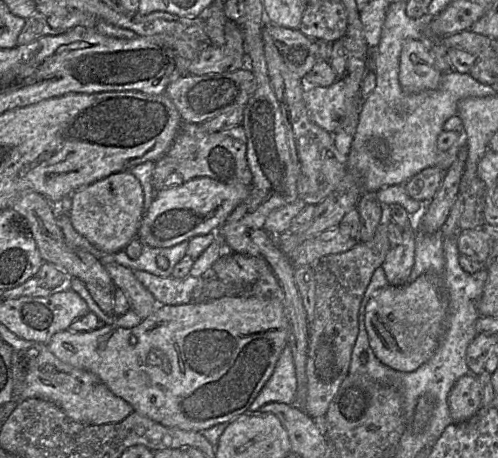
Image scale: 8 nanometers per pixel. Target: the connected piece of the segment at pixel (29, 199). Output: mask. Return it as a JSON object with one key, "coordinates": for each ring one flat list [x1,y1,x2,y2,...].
{"coordinates":[[36,192,25,193,11,204,11,208,23,217,23,221,29,228,28,234,35,240,43,262,53,264,64,273,77,277,84,283,97,283,115,290,116,287,105,266,98,259,83,249,73,249,67,245,56,219,53,203,43,195]]}

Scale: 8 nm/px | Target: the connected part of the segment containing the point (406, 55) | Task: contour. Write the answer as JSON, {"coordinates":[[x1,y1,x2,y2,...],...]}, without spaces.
{"coordinates":[[419,39,404,41,399,61,399,82,407,93,421,93,439,87,441,72,429,47]]}

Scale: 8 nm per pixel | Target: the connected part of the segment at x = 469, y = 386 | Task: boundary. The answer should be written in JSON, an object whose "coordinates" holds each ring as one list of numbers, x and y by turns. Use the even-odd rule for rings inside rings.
{"coordinates":[[462,376,450,391,448,403,451,419,455,423,471,418,481,409,481,386,477,376]]}

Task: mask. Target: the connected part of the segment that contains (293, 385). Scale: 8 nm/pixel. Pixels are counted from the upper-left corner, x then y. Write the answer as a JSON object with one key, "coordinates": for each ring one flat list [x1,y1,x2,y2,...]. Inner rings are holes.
{"coordinates":[[286,345,283,349,275,369,265,383,253,403,249,412,259,413,260,408,271,402,295,404,297,393,297,377,291,349]]}

